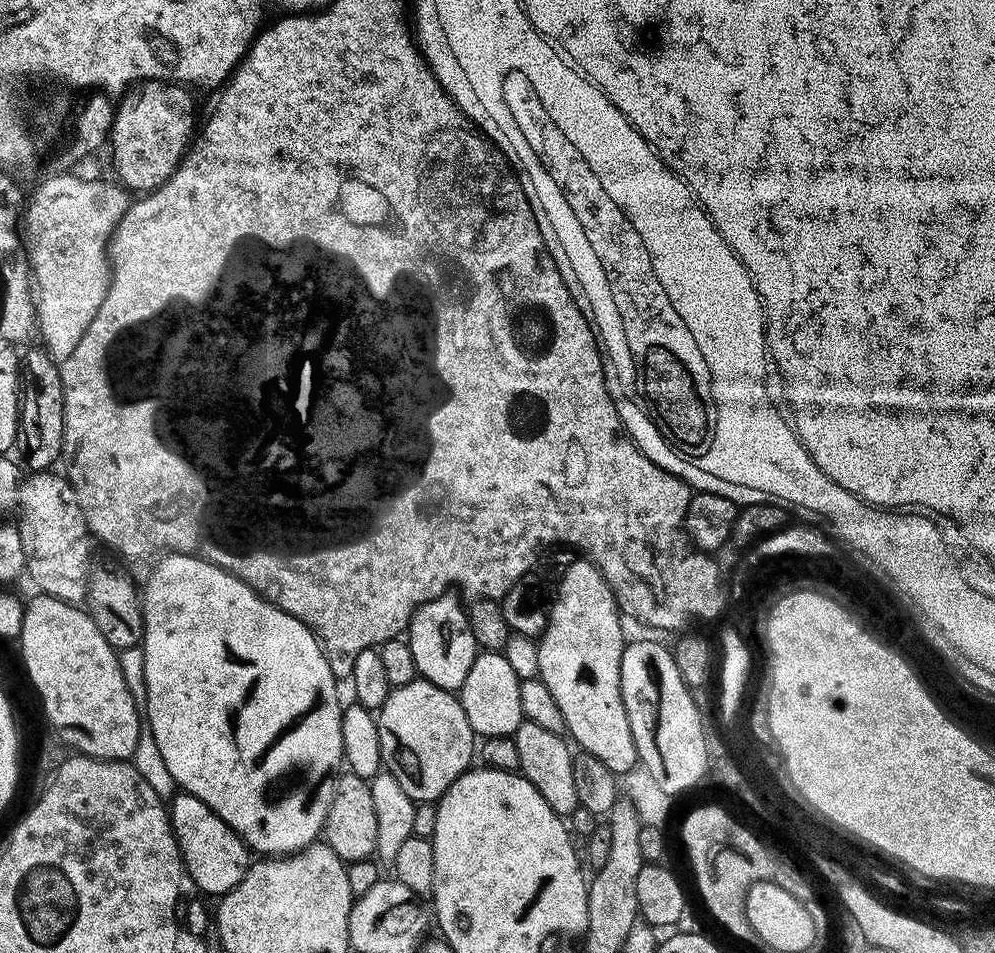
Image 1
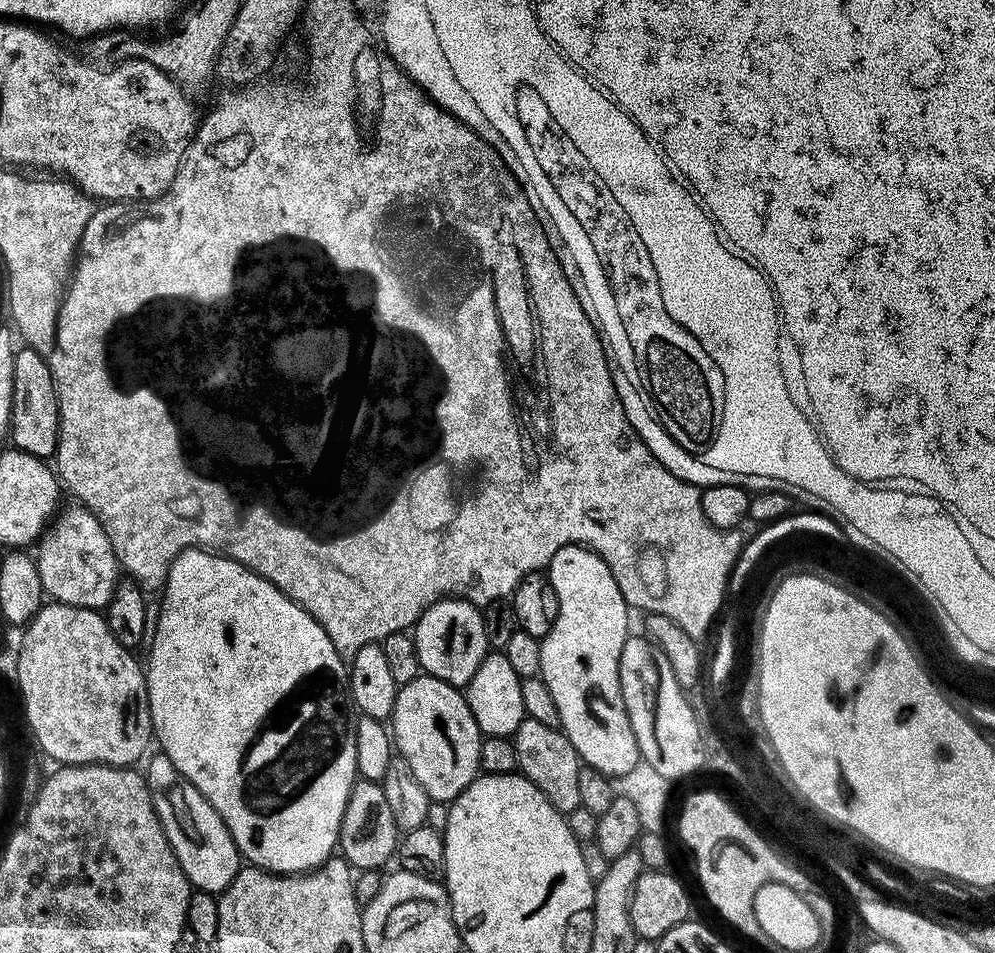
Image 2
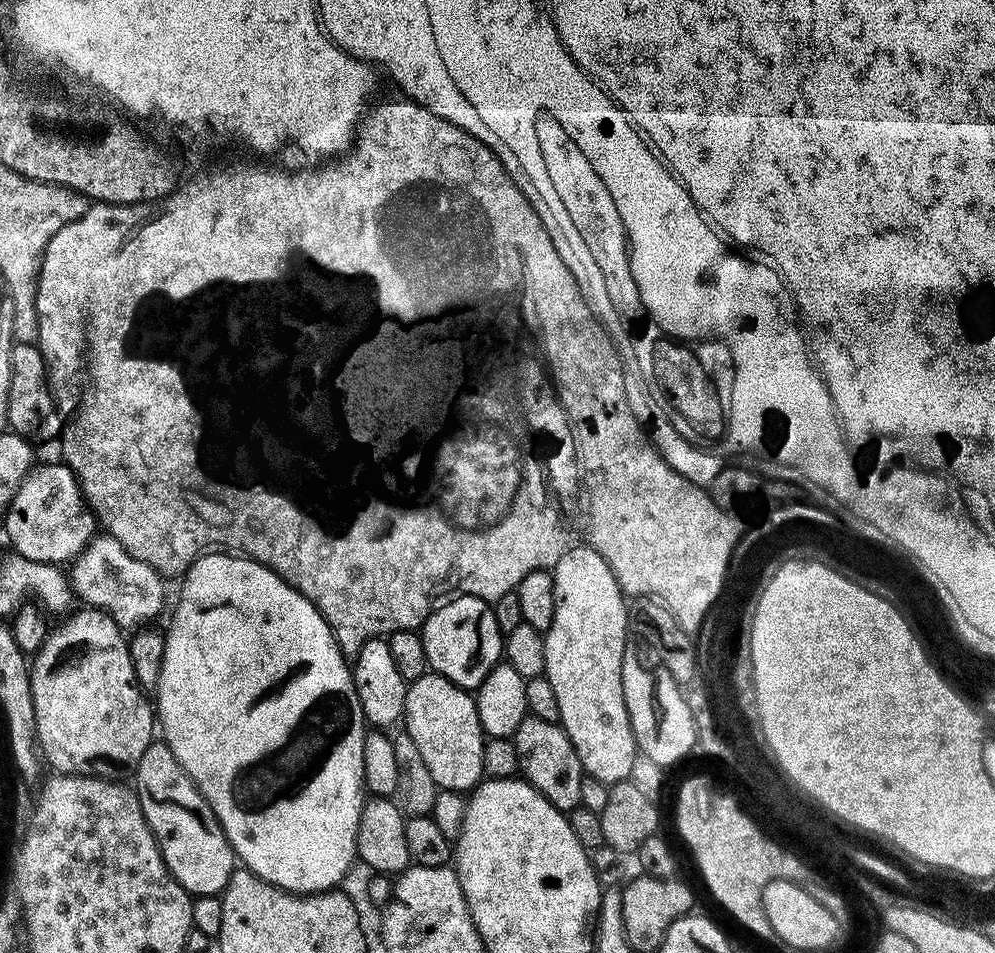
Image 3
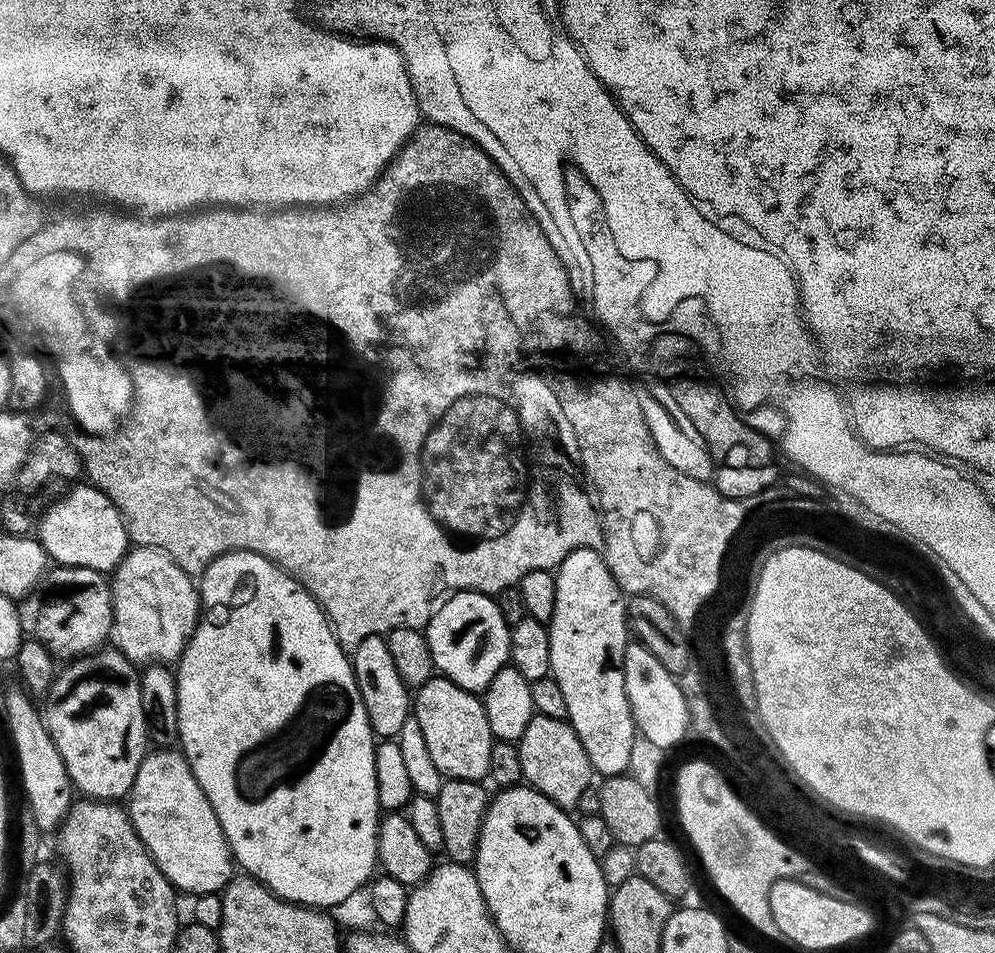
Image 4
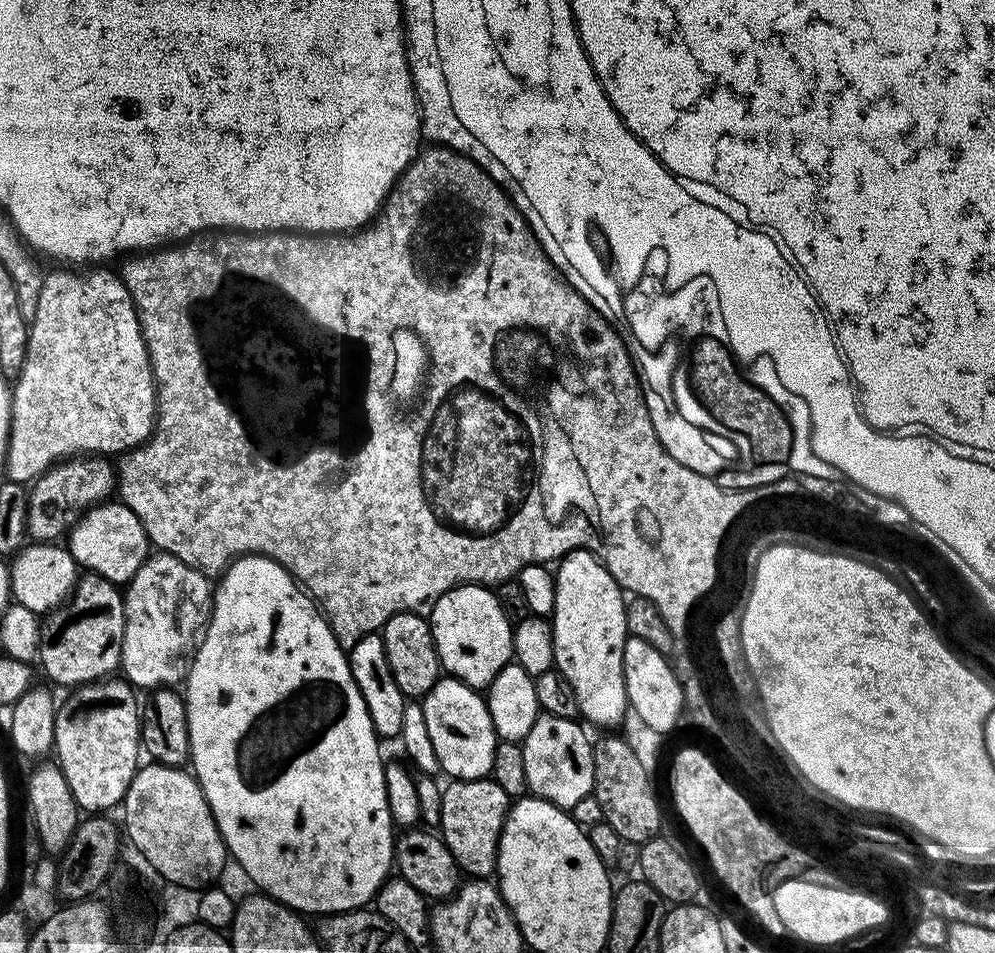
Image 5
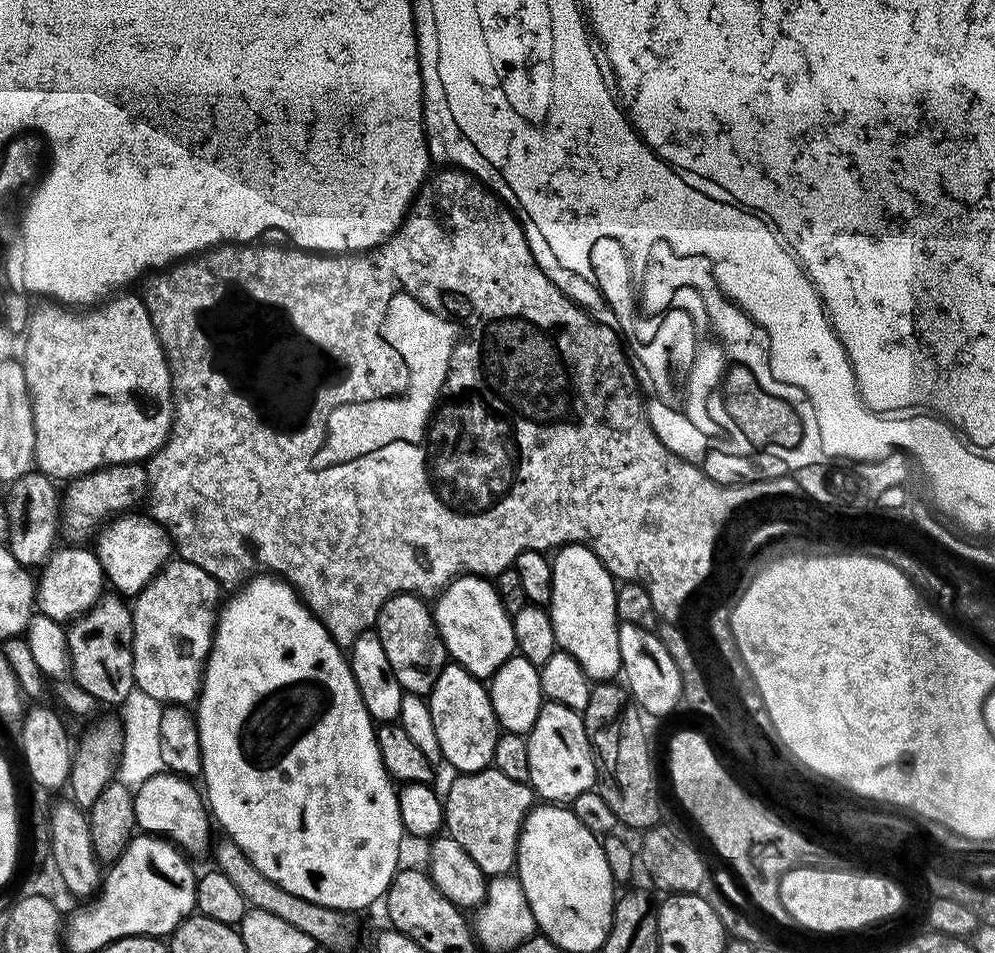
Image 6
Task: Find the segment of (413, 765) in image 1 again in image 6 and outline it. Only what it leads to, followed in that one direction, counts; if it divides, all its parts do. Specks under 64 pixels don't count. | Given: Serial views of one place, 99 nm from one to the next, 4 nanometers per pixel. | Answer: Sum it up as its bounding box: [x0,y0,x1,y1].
[426,662,498,774]

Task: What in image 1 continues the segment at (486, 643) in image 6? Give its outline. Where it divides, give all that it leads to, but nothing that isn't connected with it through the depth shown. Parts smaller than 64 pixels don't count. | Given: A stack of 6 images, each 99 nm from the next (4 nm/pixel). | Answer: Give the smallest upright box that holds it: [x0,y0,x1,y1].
[406,594,478,693]

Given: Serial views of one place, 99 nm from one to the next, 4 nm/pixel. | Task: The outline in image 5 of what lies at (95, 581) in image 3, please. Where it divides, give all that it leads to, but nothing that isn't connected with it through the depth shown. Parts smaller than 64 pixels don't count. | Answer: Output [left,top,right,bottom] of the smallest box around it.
[120,554,213,690]

